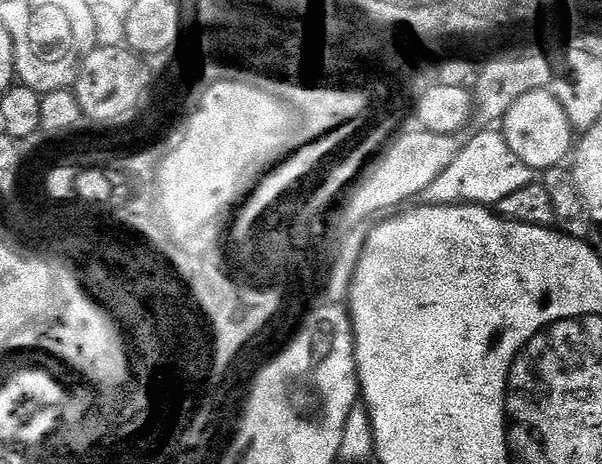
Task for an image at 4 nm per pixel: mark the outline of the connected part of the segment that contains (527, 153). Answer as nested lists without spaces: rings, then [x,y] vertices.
[[[548,89],[530,91],[506,111],[502,118],[502,132],[506,143],[533,171],[552,169],[556,165],[564,165],[574,149],[574,130],[562,103],[558,103],[555,92]]]

